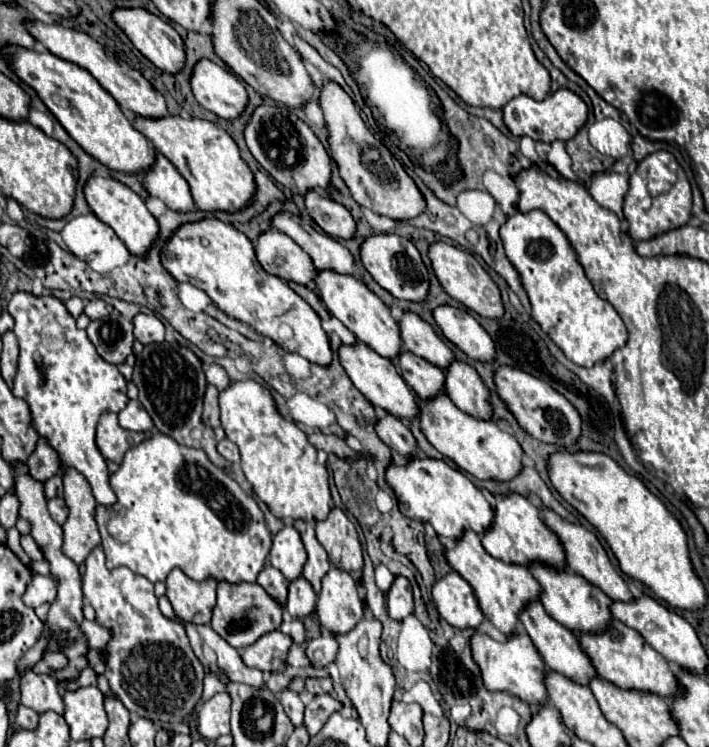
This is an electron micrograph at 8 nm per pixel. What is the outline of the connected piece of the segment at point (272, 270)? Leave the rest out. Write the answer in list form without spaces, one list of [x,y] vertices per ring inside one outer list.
[[[279,230],[263,232],[255,244],[255,250],[261,266],[269,274],[287,282],[293,280],[303,286],[315,286],[317,268],[311,256],[287,234]]]

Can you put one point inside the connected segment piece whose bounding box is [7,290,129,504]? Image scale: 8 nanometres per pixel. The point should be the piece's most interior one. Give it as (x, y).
(68, 386)

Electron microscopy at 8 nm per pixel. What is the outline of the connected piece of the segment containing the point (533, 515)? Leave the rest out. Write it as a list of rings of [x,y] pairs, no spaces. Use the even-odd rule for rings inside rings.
[[[509,494],[509,496],[495,496],[497,506],[495,506],[495,520],[491,528],[481,536],[481,542],[485,550],[493,556],[499,558],[507,564],[519,564],[519,566],[549,566],[555,570],[565,570],[567,560],[565,560],[565,550],[563,544],[559,542],[557,534],[545,524],[541,518],[541,510],[531,504],[529,498],[519,496],[519,494]]]

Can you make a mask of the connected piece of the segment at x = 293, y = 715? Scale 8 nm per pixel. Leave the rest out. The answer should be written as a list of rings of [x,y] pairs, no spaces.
[[[283,690],[281,692],[281,704],[285,708],[285,714],[289,716],[291,724],[293,726],[303,726],[303,710],[305,710],[305,704],[301,700],[301,696],[293,690]]]

